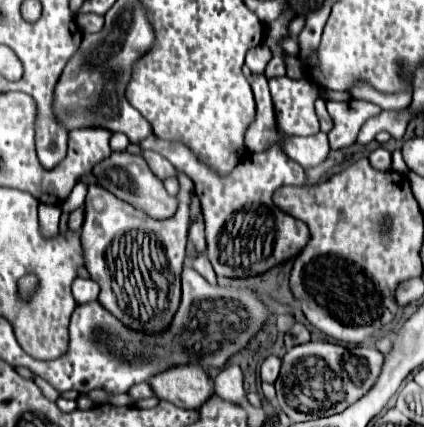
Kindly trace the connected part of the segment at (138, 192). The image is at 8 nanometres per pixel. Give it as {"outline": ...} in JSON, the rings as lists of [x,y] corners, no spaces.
{"outline":[[[112,152],[110,158],[102,160],[100,164],[94,166],[92,174],[98,178],[98,184],[102,188],[106,188],[108,192],[112,192],[114,196],[122,198],[124,202],[132,204],[134,208],[148,212],[150,218],[154,220],[166,220],[170,216],[174,216],[176,212],[176,198],[172,198],[166,190],[164,184],[150,172],[146,160],[142,154],[128,154],[128,152]]]}

